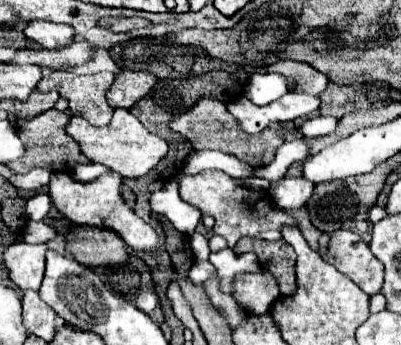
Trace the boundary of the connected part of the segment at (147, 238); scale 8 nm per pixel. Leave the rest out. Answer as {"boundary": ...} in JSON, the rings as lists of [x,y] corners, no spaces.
{"boundary":[[[116,172],[106,174],[94,182],[86,182],[86,184],[72,180],[68,174],[52,174],[52,180],[48,184],[48,190],[50,190],[48,194],[54,206],[74,224],[114,230],[134,250],[154,252],[158,248],[158,234],[150,224],[146,224],[126,206],[126,202],[120,196],[120,184],[122,184],[122,176]]]}

